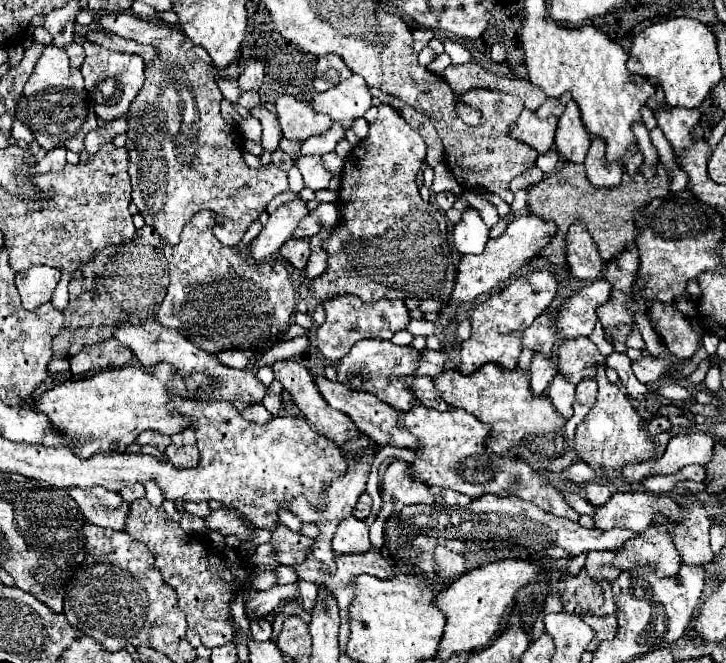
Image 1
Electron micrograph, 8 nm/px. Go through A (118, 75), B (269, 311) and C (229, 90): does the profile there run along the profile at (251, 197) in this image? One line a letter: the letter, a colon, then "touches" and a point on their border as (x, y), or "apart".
A: touches (137, 91)
B: touches (212, 230)
C: touches (219, 89)

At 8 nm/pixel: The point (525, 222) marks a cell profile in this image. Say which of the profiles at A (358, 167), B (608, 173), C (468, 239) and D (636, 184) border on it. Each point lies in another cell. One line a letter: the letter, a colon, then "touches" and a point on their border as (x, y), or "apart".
A: touches (450, 292)
B: apart
C: touches (480, 252)
D: touches (548, 221)

